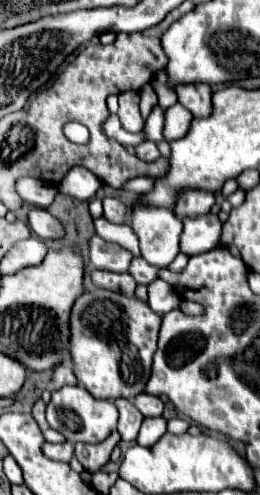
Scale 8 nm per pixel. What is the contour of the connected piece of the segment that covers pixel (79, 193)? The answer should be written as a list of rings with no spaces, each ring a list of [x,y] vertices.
[[[74,166],[64,180],[58,184],[58,190],[64,194],[70,194],[78,200],[90,200],[98,188],[102,186],[102,182],[84,166]]]

